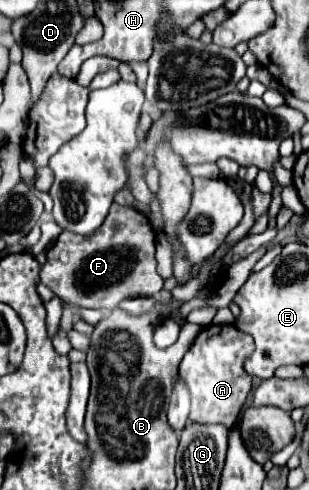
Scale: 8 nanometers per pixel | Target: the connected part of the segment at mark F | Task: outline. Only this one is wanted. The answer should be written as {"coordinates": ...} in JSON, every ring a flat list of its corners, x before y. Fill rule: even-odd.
{"coordinates":[[113,203,105,223,93,235,83,237,83,235,75,235,69,231,63,231,59,235,59,239,47,253,47,263,41,269,41,279,67,305,87,307,87,309,109,309,111,311,123,299,151,297,163,287,163,279,157,273,157,261,155,261,155,231,143,213,135,211,133,207,121,207]]}

